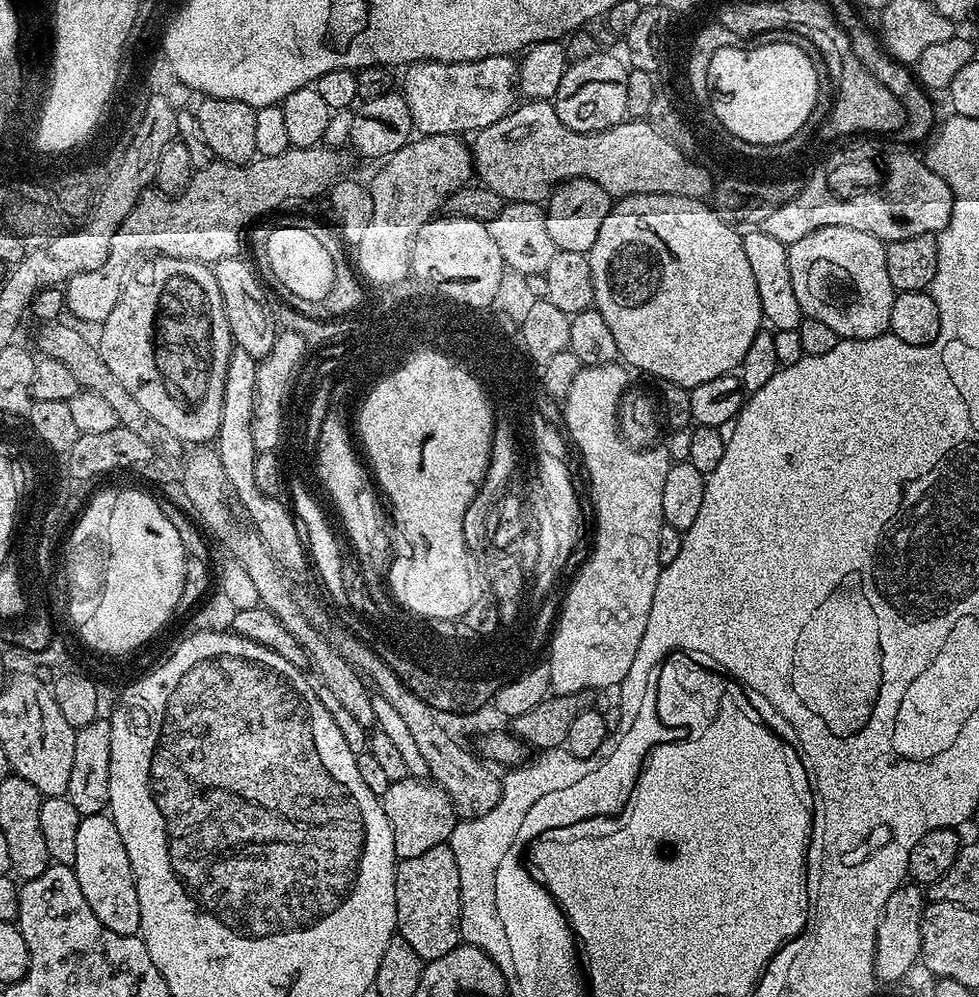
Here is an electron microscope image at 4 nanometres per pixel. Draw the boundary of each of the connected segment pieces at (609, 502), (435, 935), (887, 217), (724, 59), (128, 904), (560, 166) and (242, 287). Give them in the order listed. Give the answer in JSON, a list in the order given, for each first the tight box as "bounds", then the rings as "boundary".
[{"bounds":[546,362,674,696],"boundary":[[[620,362],[615,364],[589,364],[587,366],[581,367],[580,373],[578,373],[578,375],[574,378],[574,382],[570,382],[570,390],[564,396],[562,401],[562,424],[565,424],[565,426],[568,427],[566,432],[570,437],[571,443],[573,444],[574,442],[578,447],[580,447],[580,456],[582,459],[584,459],[584,468],[586,471],[588,471],[589,482],[592,483],[592,504],[594,507],[596,507],[596,545],[593,546],[592,553],[590,553],[588,556],[588,561],[586,561],[585,564],[577,570],[576,577],[573,578],[572,585],[569,586],[568,593],[566,593],[564,596],[564,609],[562,609],[560,612],[560,621],[555,621],[554,631],[550,636],[550,648],[552,646],[552,652],[547,653],[546,659],[552,663],[552,680],[554,682],[554,693],[557,696],[565,696],[566,694],[574,694],[575,692],[601,690],[600,688],[615,689],[626,678],[626,674],[630,674],[630,666],[634,663],[634,654],[638,654],[638,642],[642,642],[642,634],[646,634],[646,618],[650,618],[650,606],[654,602],[654,586],[660,577],[660,569],[662,566],[658,562],[658,530],[663,526],[663,524],[665,524],[664,515],[662,514],[662,485],[666,483],[666,474],[674,462],[668,456],[667,447],[648,447],[643,450],[639,448],[628,448],[627,445],[624,444],[624,440],[622,438],[618,438],[618,434],[615,433],[616,409],[618,408],[620,402],[618,394],[621,392],[622,386],[626,386],[630,383],[630,377],[628,377],[628,375],[630,375],[629,369]]]},{"bounds":[396,844,460,961],"boundary":[[[448,844],[433,846],[396,866],[396,931],[406,938],[424,961],[450,954],[460,939],[460,879],[454,850]]]},{"bounds":[759,150,952,244],"boundary":[[[902,150],[896,157],[894,155],[887,161],[887,172],[885,174],[885,186],[880,191],[869,195],[851,197],[849,200],[833,199],[825,188],[823,178],[815,178],[804,195],[799,196],[792,204],[783,204],[779,212],[772,213],[767,223],[761,223],[759,231],[770,234],[770,238],[778,238],[783,244],[793,244],[800,239],[806,238],[806,234],[814,234],[814,230],[822,230],[826,226],[850,226],[850,230],[866,230],[866,234],[874,234],[874,238],[893,244],[906,238],[915,236],[930,236],[938,234],[948,226],[952,217],[952,191],[950,186],[935,172],[923,159],[920,160],[912,153],[912,150]]]},{"bounds":[712,43,818,144],"boundary":[[[757,43],[757,48],[731,48],[722,50],[720,58],[712,59],[712,100],[714,110],[720,111],[720,120],[725,121],[726,130],[752,144],[778,144],[790,138],[802,127],[814,109],[818,96],[818,74],[815,63],[797,46],[788,44]]]},{"bounds":[74,814,142,935],"boundary":[[[101,814],[81,819],[74,867],[78,886],[82,886],[82,894],[86,902],[90,902],[90,910],[94,910],[94,918],[98,918],[106,930],[114,930],[114,934],[137,935],[142,922],[142,910],[138,906],[134,870],[130,866],[130,854],[126,854],[126,846],[122,846],[118,826],[114,826],[111,815]]]},{"bounds":[470,99,714,204],"boundary":[[[529,99],[513,107],[498,122],[475,133],[473,140],[476,141],[471,141],[470,144],[472,162],[478,180],[480,176],[479,183],[494,190],[494,194],[501,196],[506,202],[540,204],[547,201],[556,185],[564,184],[567,180],[598,182],[598,186],[602,186],[602,190],[606,190],[613,198],[638,194],[670,194],[691,200],[704,200],[711,197],[714,187],[714,176],[711,172],[691,160],[682,149],[663,137],[644,118],[628,118],[623,123],[600,132],[576,133],[562,124],[552,102]]]},{"bounds":[214,254,278,362],"boundary":[[[237,254],[222,258],[215,264],[214,271],[218,290],[222,290],[222,302],[226,306],[226,322],[230,322],[233,345],[246,350],[246,354],[259,362],[266,354],[270,354],[278,336],[270,323],[269,306],[265,304],[266,288],[260,285],[255,266],[242,257],[243,255]]]}]

